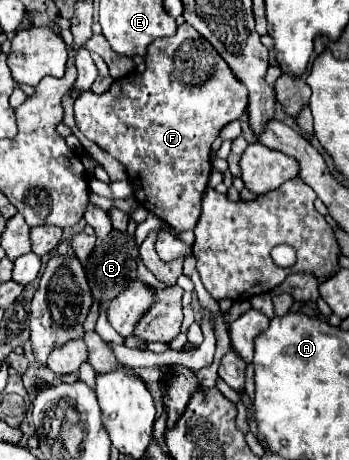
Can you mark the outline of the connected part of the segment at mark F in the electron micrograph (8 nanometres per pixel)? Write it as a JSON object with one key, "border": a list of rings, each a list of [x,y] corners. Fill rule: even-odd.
{"border":[[[188,24],[178,26],[176,34],[170,38],[154,40],[146,50],[144,64],[144,72],[132,72],[130,76],[114,80],[110,90],[104,94],[94,94],[92,90],[82,92],[74,100],[76,126],[88,140],[102,146],[126,168],[134,198],[146,210],[178,232],[192,230],[200,218],[200,202],[212,172],[210,146],[228,122],[238,120],[244,114],[246,90],[242,84],[238,84],[236,76],[212,48],[212,44]]]}

